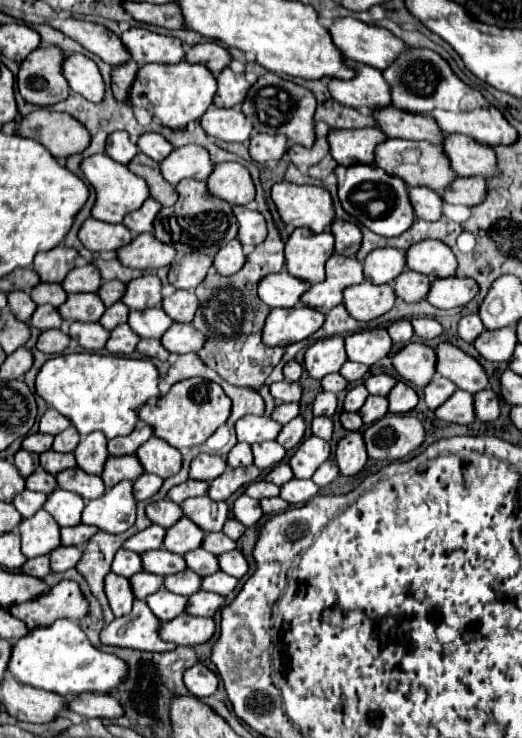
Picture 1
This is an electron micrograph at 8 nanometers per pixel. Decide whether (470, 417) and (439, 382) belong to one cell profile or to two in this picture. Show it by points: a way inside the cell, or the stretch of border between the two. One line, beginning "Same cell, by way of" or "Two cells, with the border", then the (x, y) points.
Two cells, with the border (432, 413), (437, 411), (440, 405), (446, 404), (446, 401), (449, 401), (450, 397), (453, 397), (453, 394), (458, 389)

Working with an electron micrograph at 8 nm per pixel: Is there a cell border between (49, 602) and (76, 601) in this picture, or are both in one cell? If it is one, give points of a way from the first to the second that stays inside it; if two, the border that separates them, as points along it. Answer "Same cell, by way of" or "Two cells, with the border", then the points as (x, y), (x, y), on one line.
Same cell, by way of (57, 601)

